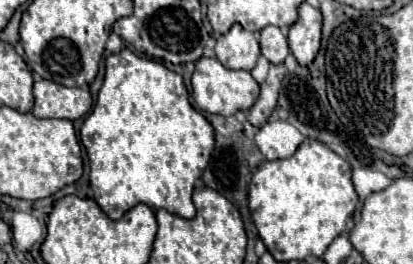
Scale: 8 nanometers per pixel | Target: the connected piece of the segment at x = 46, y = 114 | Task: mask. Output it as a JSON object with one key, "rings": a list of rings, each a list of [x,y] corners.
{"rings":[[[37,80],[33,84],[33,114],[37,118],[65,118],[77,120],[91,110],[91,94],[83,88],[67,88],[51,80]]]}

